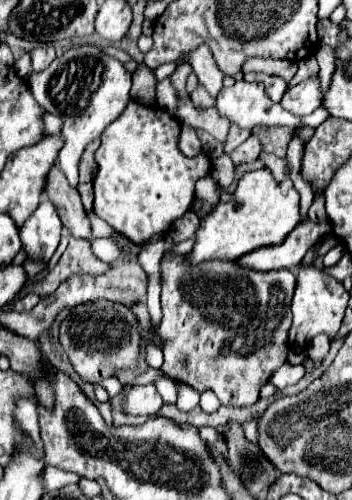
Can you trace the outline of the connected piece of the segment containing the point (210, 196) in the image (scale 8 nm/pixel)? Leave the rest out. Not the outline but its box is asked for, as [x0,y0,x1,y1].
[196,176,218,216]

